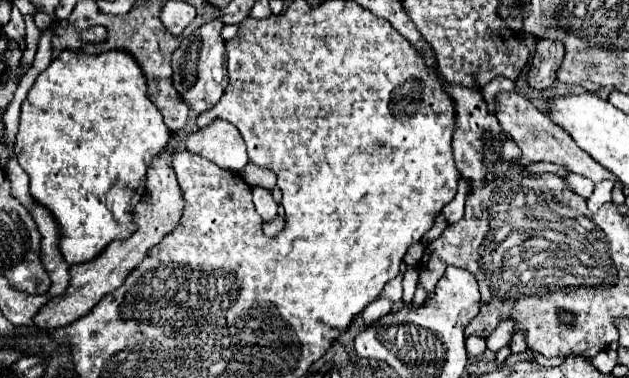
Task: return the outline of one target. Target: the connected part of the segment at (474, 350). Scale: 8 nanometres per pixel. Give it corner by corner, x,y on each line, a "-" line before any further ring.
468,337
466,339
466,351
468,351
468,355
478,357
478,355
484,353
484,349
486,349
486,341
482,337

